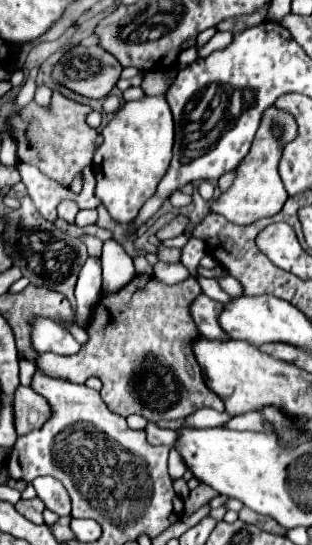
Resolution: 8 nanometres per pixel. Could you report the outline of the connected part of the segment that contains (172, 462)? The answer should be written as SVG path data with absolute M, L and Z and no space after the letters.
M171 449L168 458L168 473L172 481L183 477L186 471L185 464L176 449Z

